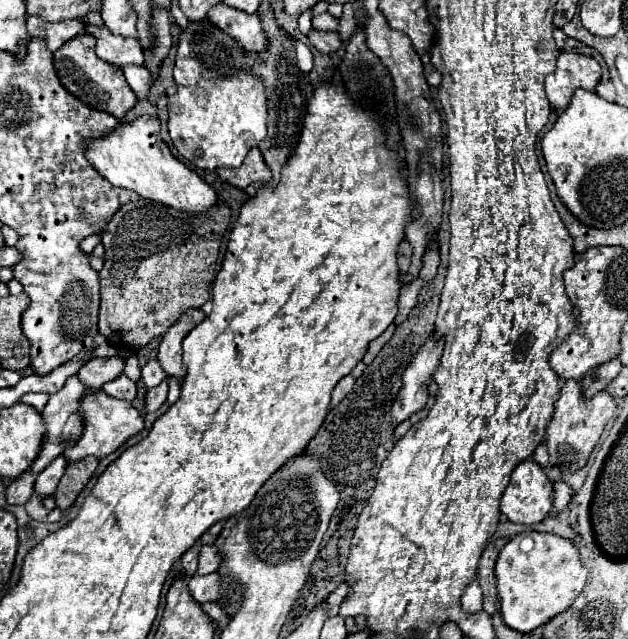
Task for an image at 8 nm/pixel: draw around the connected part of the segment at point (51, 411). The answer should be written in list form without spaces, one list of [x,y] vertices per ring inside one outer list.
[[[68,377],[66,385],[58,393],[50,395],[50,401],[42,411],[42,419],[46,423],[42,449],[30,465],[34,475],[48,467],[58,455],[62,455],[66,447],[78,441],[82,425],[80,417],[76,417],[76,401],[80,401],[84,393],[88,393],[88,389],[84,389],[76,377]]]

